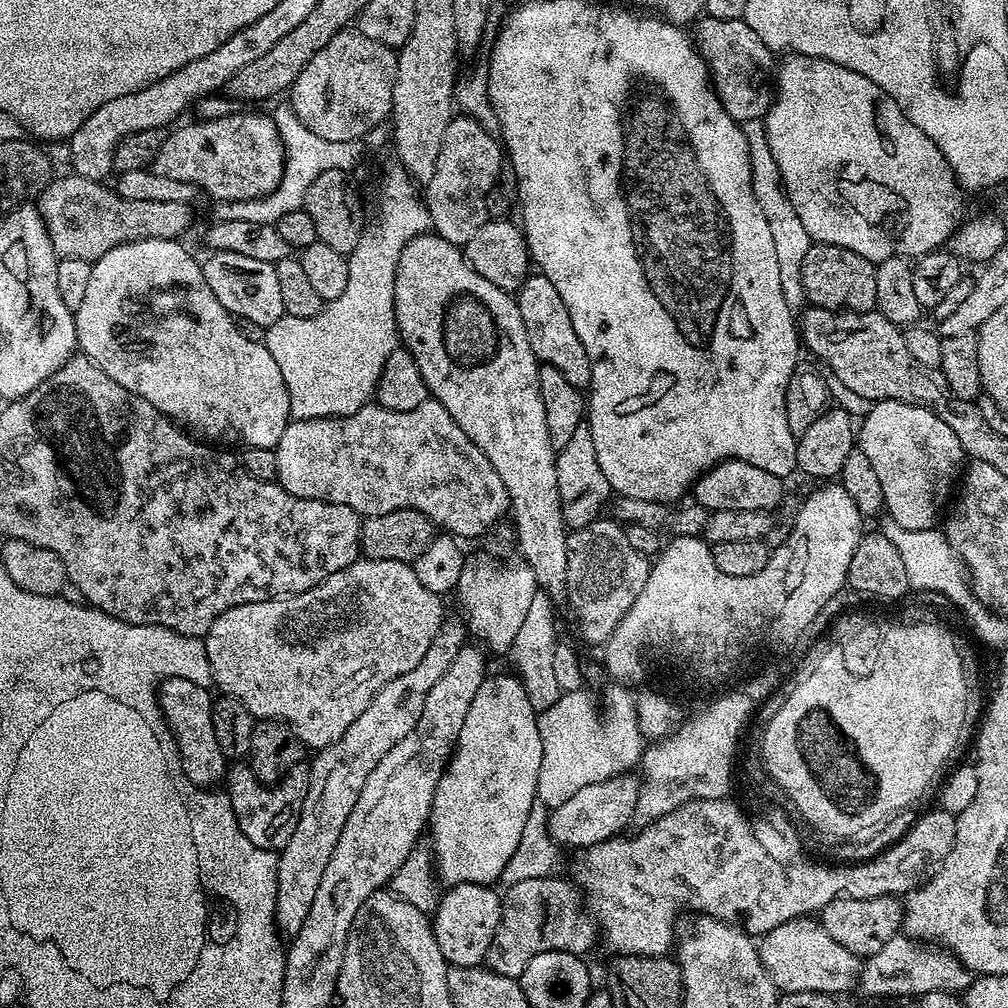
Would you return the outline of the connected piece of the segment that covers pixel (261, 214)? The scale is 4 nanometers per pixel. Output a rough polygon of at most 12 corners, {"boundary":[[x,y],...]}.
{"boundary":[[294,110],[274,112],[282,182],[257,200],[217,203],[216,220],[275,224],[326,171],[326,140]]}

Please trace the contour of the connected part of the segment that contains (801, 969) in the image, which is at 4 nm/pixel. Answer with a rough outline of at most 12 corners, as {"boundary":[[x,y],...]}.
{"boundary":[[819,919],[782,922],[758,944],[781,993],[841,994],[861,957]]}

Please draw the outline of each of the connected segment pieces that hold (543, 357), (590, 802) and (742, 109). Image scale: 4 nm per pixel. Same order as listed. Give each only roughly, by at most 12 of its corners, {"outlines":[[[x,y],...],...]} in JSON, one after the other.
{"outlines":[[[529,274],[515,298],[537,361],[570,386],[592,383],[554,282]],[[641,777],[582,786],[551,809],[548,834],[583,850],[633,823]],[[703,15],[694,43],[726,114],[756,122],[773,49],[743,18]]]}

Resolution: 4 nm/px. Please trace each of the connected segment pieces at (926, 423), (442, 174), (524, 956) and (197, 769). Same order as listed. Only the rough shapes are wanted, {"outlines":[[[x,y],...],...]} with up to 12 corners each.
{"outlines":[[[878,400],[858,446],[890,519],[936,528],[966,460],[925,408]],[[448,124],[426,207],[435,235],[467,246],[489,220],[501,143]],[[573,881],[503,893],[489,972],[517,979],[543,952],[583,957],[598,940]],[[171,676],[160,681],[186,778],[211,789],[225,779],[214,738],[213,693]]]}

